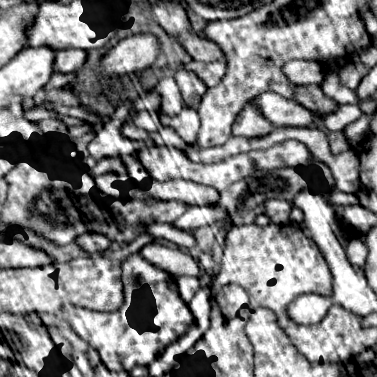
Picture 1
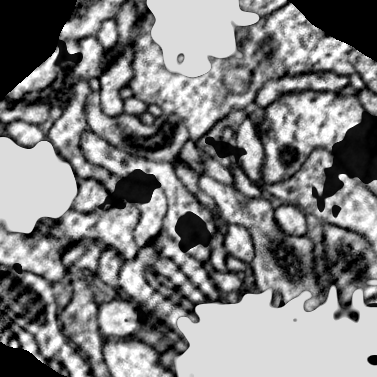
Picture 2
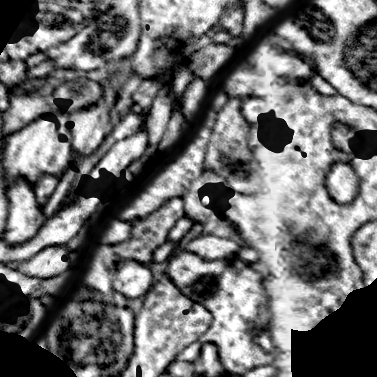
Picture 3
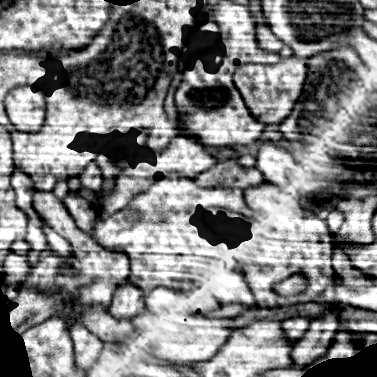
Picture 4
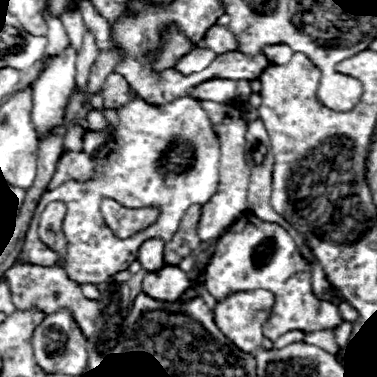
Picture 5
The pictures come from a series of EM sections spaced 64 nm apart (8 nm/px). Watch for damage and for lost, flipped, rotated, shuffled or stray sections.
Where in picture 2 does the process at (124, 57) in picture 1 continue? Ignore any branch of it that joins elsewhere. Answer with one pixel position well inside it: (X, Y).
(120, 319)

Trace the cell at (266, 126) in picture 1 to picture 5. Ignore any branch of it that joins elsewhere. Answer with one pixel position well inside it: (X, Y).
(115, 93)

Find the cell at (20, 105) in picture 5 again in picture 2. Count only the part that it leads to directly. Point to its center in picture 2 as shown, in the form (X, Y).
(135, 368)

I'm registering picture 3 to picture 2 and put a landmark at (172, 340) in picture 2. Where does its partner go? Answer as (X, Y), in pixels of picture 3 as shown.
(66, 195)

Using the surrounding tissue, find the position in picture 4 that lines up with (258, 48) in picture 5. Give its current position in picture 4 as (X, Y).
(26, 202)

